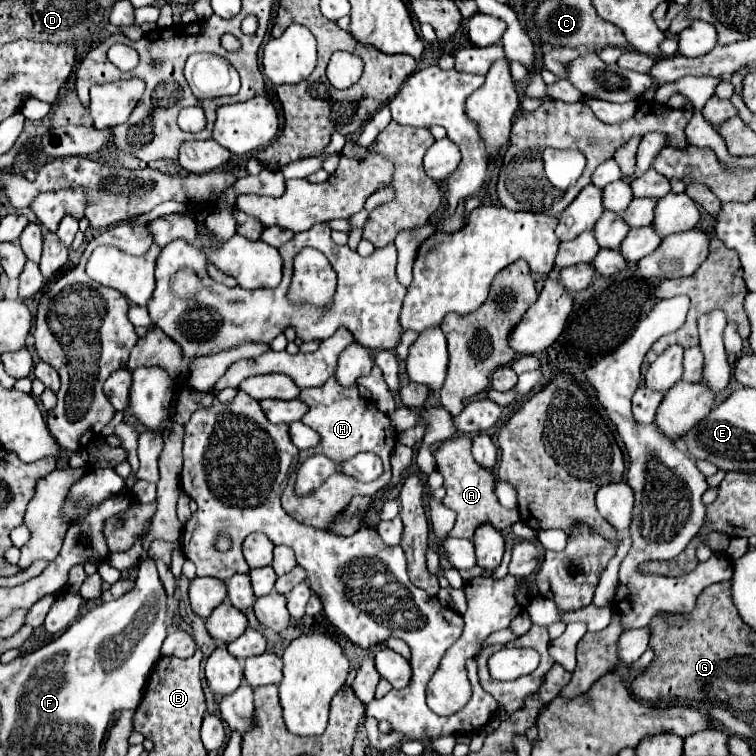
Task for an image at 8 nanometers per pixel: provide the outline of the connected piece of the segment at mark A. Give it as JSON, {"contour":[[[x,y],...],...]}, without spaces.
{"contour":[[[452,437],[444,441],[436,451],[436,465],[444,477],[444,487],[446,487],[446,497],[442,499],[442,503],[448,509],[454,509],[456,513],[456,525],[450,531],[450,537],[472,539],[476,527],[482,523],[492,523],[498,531],[502,531],[506,527],[512,527],[516,521],[520,521],[520,515],[516,509],[508,509],[500,505],[496,495],[492,493],[492,475],[476,467],[470,447],[472,447],[470,437]]]}

